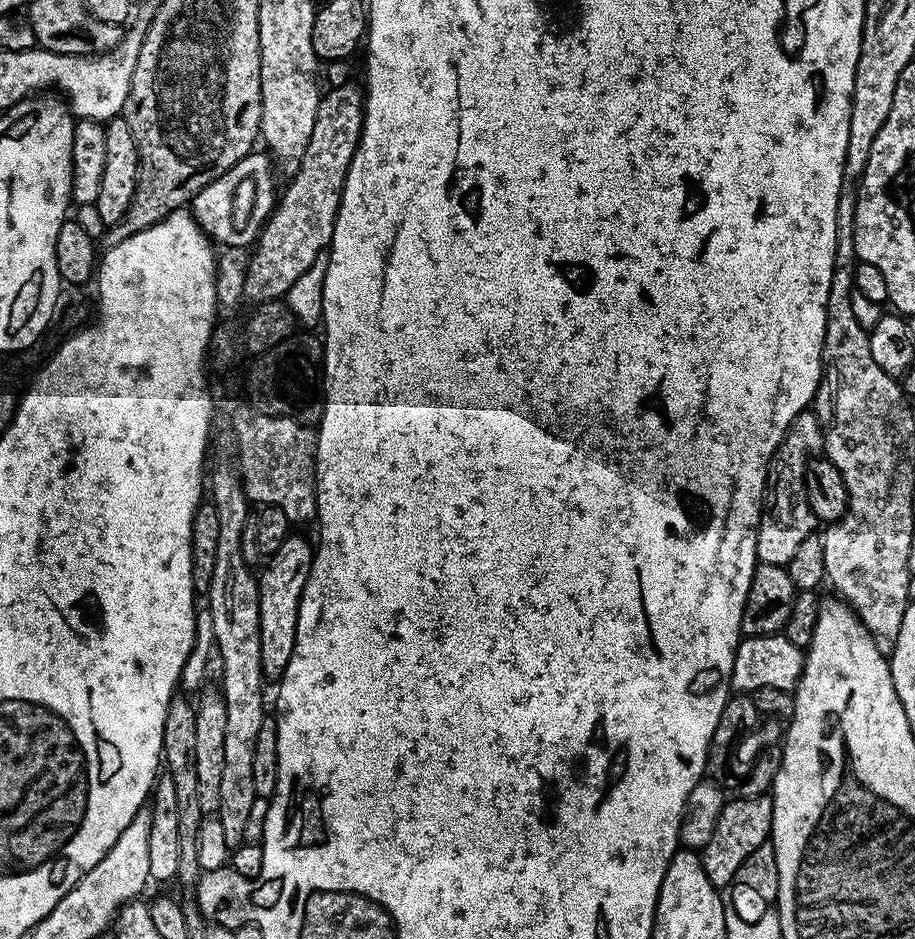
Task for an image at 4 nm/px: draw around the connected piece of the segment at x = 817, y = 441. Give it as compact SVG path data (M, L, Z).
M815 411L800 412L794 422L790 422L778 450L768 464L768 483L764 486L760 522L756 525L756 559L759 563L786 566L794 558L802 542L817 531L818 521L810 510L804 479L810 454L820 454L823 450L824 435Z

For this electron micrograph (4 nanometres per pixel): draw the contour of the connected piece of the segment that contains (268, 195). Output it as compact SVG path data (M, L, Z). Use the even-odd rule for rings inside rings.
M254 150L242 158L242 162L226 170L222 178L210 182L210 186L203 188L191 202L192 216L217 245L225 244L228 248L255 245L260 239L260 231L268 223L268 218L278 203L278 187L276 188L276 180L272 177L274 164L261 152Z

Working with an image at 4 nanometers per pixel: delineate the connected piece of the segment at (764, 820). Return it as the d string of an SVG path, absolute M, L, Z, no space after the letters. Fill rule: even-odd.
M771 795L740 796L725 803L722 814L718 814L718 826L714 826L714 838L702 850L702 859L706 878L718 889L735 881L738 866L758 850L758 846L769 843L772 834L772 798Z

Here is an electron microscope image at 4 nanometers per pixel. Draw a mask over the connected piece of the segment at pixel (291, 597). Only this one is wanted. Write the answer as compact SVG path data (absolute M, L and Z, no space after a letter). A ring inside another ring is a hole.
M289 534L286 542L274 550L274 554L267 557L264 569L259 569L258 583L258 622L260 623L260 649L262 650L262 670L269 681L279 681L283 676L286 666L290 666L290 654L294 654L296 645L296 631L298 630L298 606L306 586L306 578L310 578L310 566L312 565L313 541L308 541L304 536Z

